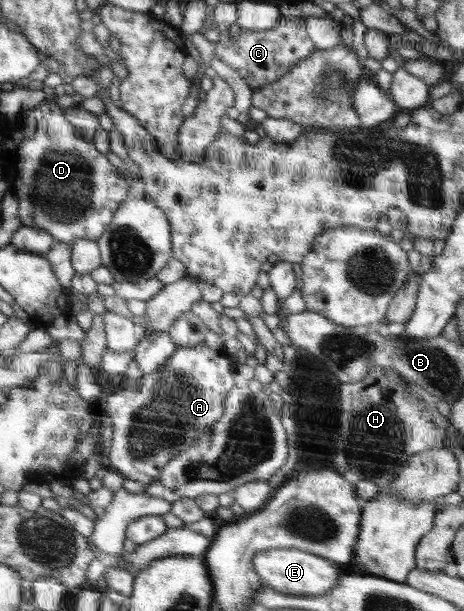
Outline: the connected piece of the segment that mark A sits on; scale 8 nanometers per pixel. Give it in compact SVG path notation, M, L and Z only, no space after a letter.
M205 343L191 347L177 346L170 359L158 367L157 373L141 377L135 391L126 383L116 394L109 395L104 405L113 424L113 439L109 455L105 458L108 467L124 478L143 484L155 483L160 471L179 451L185 452L193 440L211 432L215 422L223 416L223 401L235 386L233 364L230 355L211 350Z

